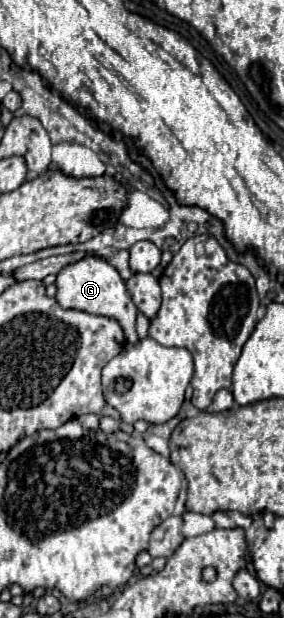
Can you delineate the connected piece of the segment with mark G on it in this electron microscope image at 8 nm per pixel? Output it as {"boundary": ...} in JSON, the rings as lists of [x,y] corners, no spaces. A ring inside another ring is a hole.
{"boundary":[[[86,257],[82,261],[76,261],[72,265],[66,265],[56,279],[56,301],[64,307],[64,309],[78,309],[78,311],[86,311],[92,315],[104,315],[104,317],[112,317],[116,319],[126,335],[128,343],[136,343],[138,335],[136,335],[136,315],[138,309],[132,303],[130,293],[126,291],[126,285],[122,281],[122,277],[118,275],[118,271],[106,263],[100,257]]]}

